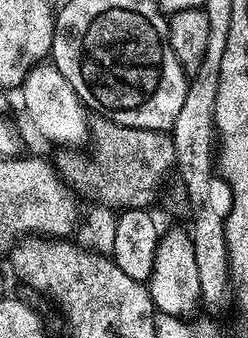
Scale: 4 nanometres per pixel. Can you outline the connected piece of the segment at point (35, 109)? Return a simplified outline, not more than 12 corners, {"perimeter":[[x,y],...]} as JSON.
{"perimeter":[[55,65],[20,87],[35,130],[60,146],[90,138],[90,116]]}

